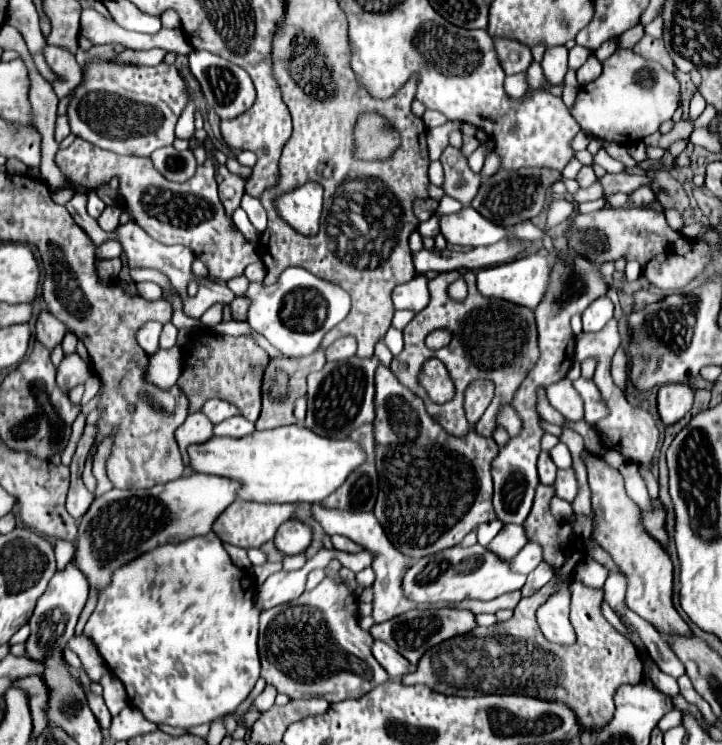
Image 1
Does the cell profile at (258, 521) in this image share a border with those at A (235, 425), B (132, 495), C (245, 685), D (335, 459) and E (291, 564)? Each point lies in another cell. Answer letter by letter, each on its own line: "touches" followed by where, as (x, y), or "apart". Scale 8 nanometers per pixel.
A: apart
B: touches (220, 513)
C: touches (218, 536)
D: touches (265, 502)
E: apart

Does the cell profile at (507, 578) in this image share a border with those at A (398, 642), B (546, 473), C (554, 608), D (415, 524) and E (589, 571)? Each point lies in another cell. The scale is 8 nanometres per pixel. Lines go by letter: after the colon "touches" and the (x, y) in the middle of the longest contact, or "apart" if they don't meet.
A: touches (439, 604)
B: apart
C: apart
D: touches (437, 552)
E: apart

